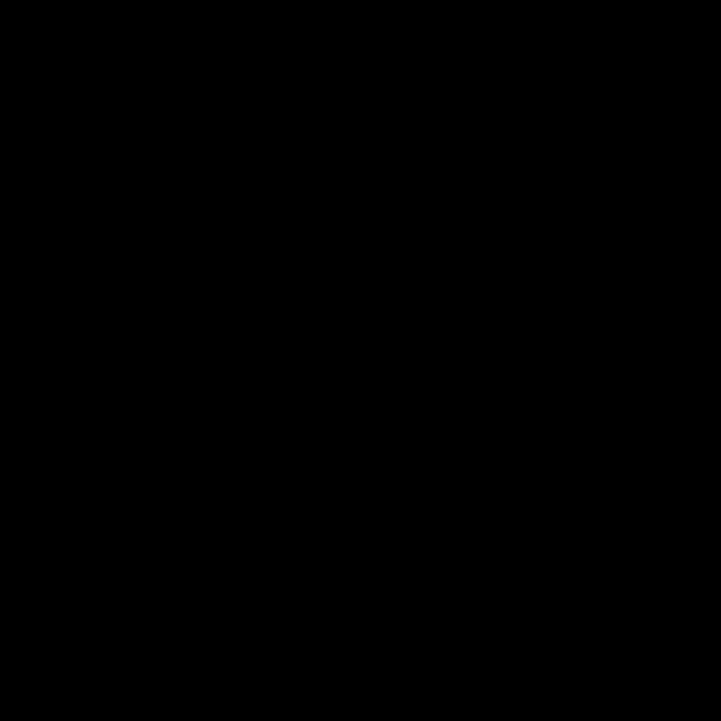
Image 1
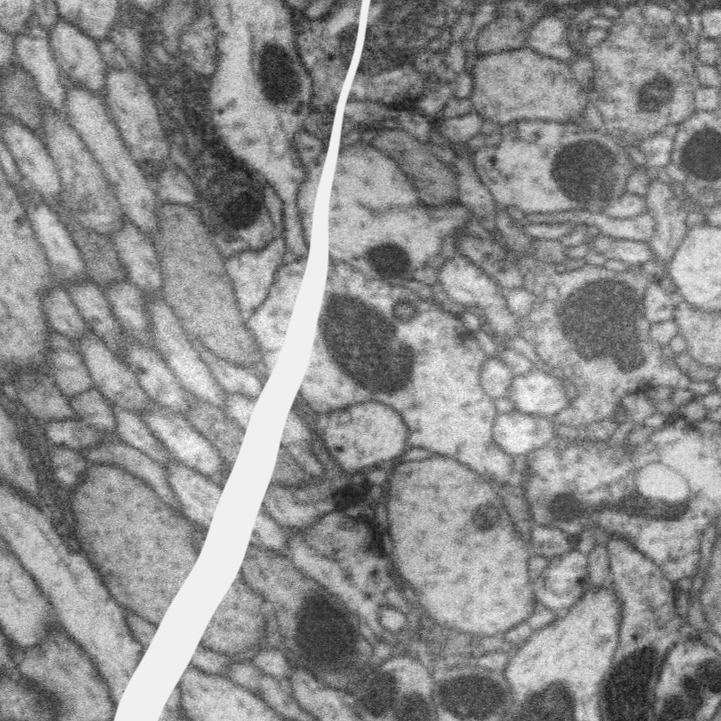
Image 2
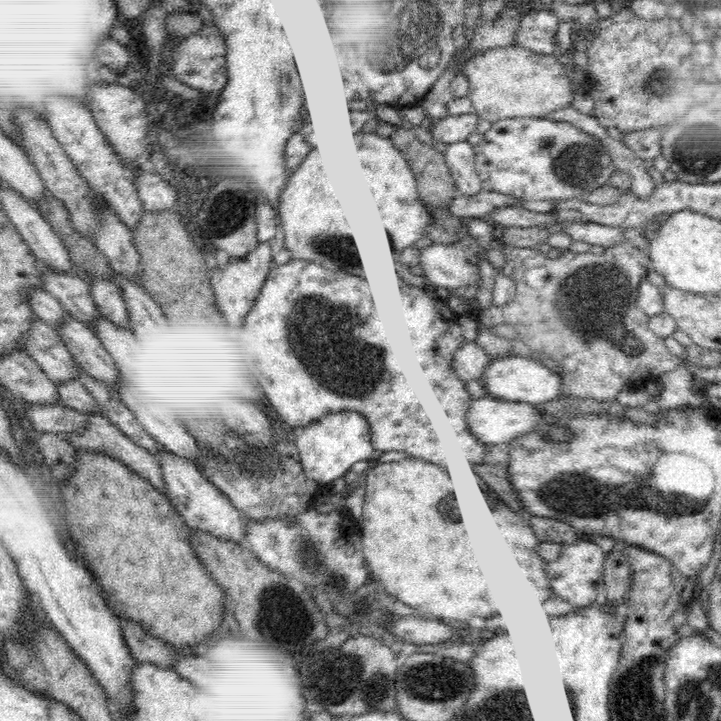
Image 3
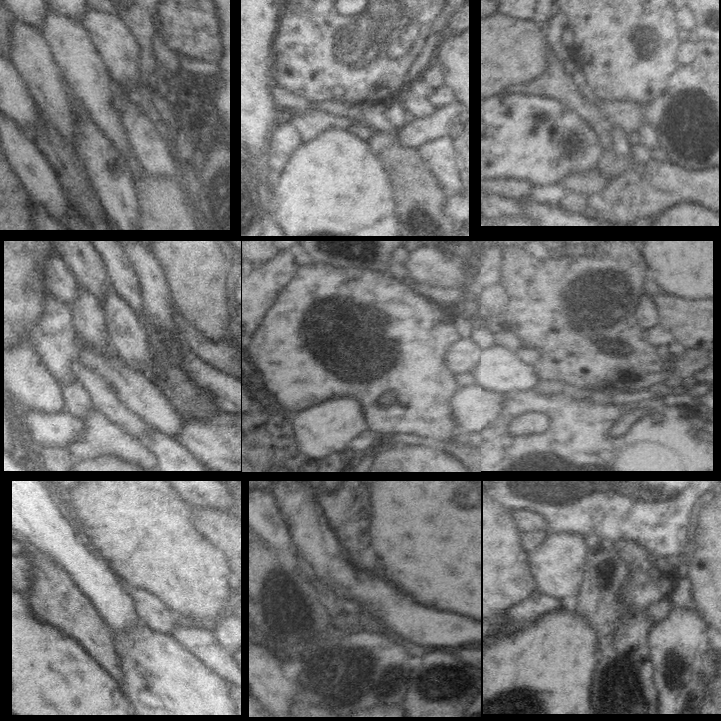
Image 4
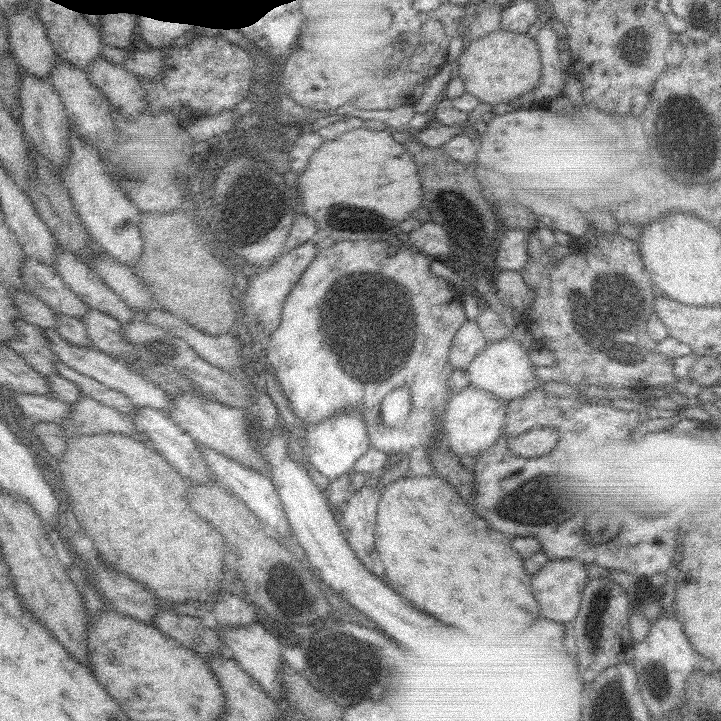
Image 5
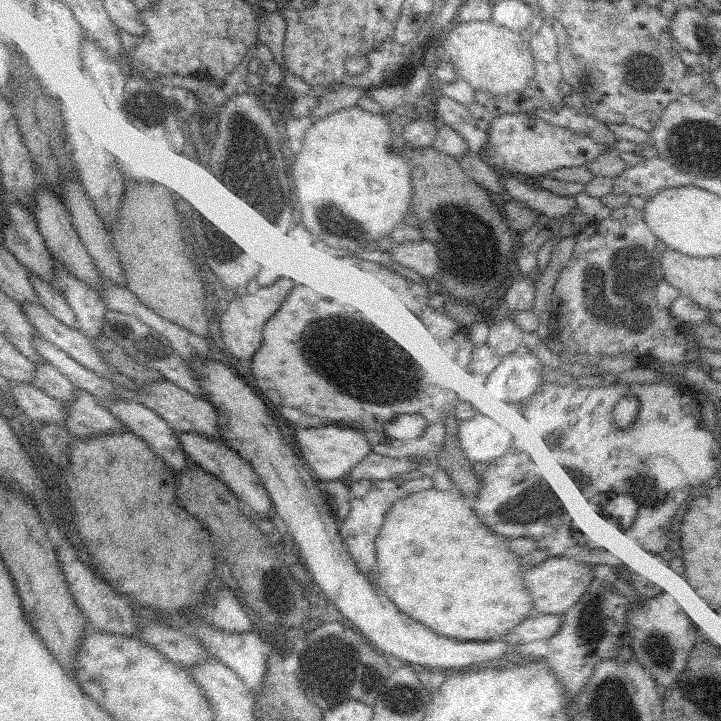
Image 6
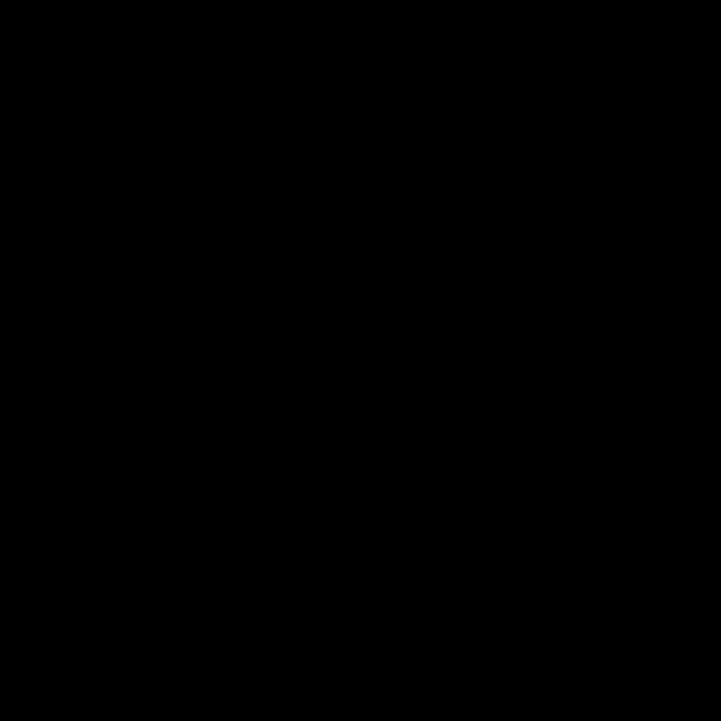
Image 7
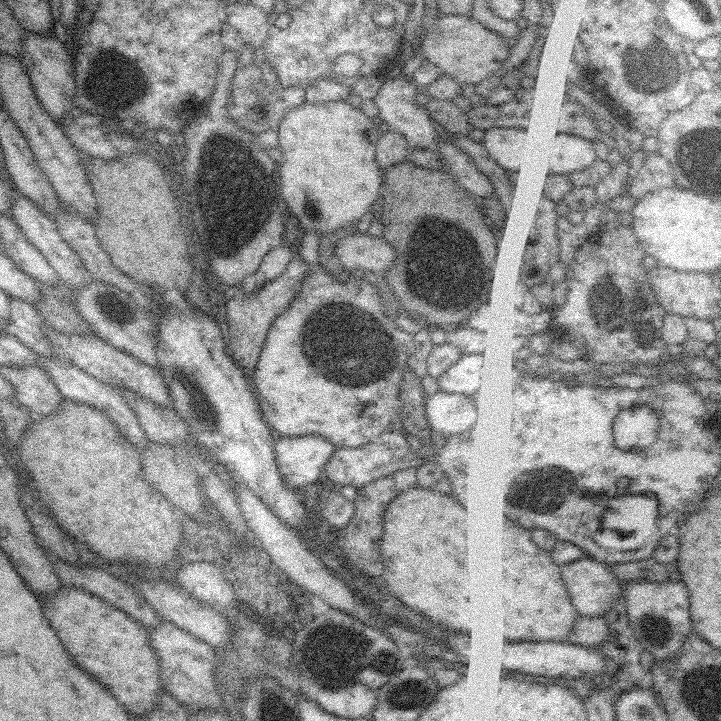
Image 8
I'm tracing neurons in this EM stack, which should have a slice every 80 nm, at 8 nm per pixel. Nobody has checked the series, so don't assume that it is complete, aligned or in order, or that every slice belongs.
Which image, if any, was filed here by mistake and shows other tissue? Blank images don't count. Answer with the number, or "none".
none

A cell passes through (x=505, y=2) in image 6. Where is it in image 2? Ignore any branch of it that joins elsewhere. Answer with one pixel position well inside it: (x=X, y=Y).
(x=550, y=37)

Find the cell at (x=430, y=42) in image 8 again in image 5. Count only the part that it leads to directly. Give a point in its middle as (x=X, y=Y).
(x=499, y=68)

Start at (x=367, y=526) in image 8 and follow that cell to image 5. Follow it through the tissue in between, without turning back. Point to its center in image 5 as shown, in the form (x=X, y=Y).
(x=357, y=525)

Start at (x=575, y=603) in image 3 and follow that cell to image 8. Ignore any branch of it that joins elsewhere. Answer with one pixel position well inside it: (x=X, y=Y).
(x=593, y=590)

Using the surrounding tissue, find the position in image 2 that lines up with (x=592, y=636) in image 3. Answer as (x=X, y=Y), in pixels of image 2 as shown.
(x=582, y=642)

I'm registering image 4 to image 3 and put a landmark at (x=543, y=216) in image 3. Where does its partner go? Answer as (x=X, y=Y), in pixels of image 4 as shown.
(x=541, y=209)

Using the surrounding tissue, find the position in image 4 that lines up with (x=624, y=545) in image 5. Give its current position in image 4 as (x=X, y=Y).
(x=630, y=525)

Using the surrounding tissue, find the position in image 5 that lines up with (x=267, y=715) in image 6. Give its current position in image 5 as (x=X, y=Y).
(x=270, y=700)

